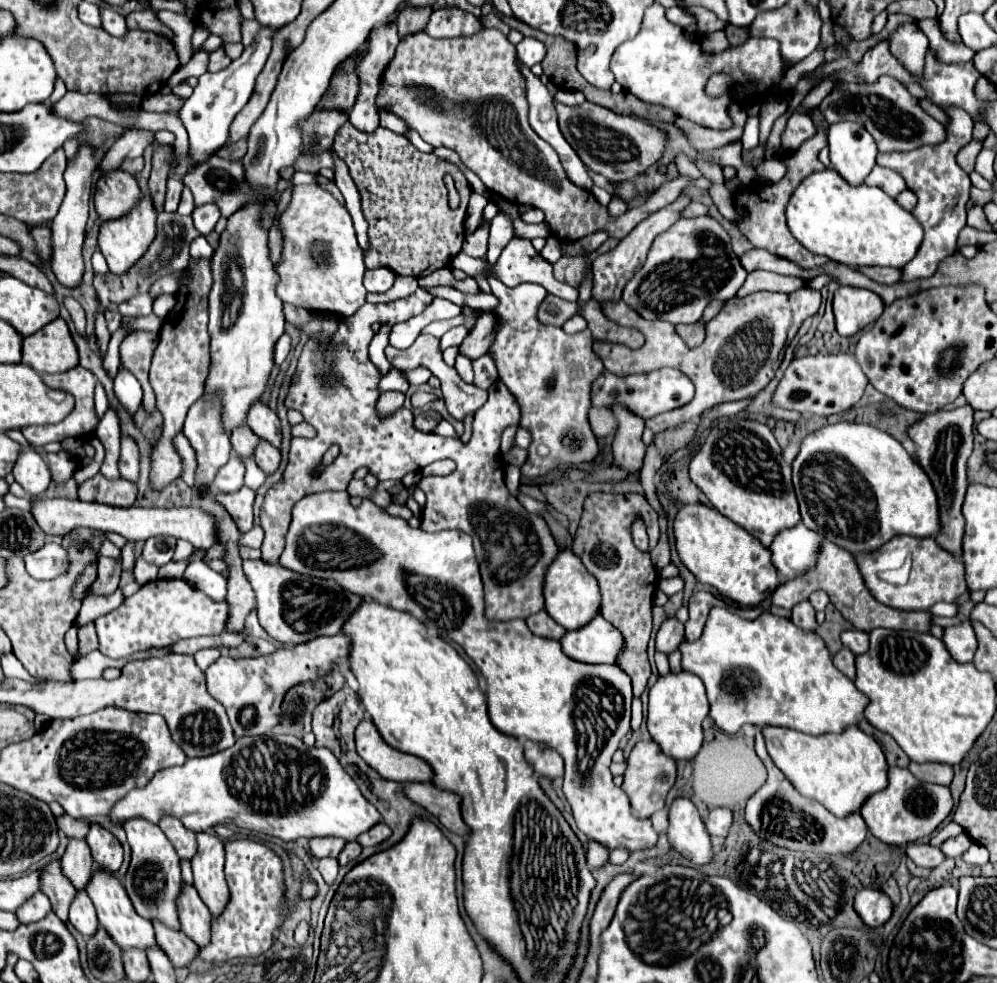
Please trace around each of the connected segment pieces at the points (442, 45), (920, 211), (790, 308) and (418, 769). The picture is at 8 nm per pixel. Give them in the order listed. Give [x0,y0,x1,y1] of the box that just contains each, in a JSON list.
[[378,28,690,242],[876,106,972,282],[592,286,820,434],[356,716,432,784]]

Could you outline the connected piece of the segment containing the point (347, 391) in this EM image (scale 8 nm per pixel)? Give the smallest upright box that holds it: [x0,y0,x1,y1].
[260,288,558,620]

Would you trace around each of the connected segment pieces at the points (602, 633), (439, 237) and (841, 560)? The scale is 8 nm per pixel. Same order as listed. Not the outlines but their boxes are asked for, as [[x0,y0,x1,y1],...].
[[560,614,624,664],[332,122,470,276],[772,542,930,632]]

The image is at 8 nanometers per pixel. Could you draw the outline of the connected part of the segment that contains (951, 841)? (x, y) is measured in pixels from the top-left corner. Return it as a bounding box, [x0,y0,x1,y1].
[940,834,972,858]

